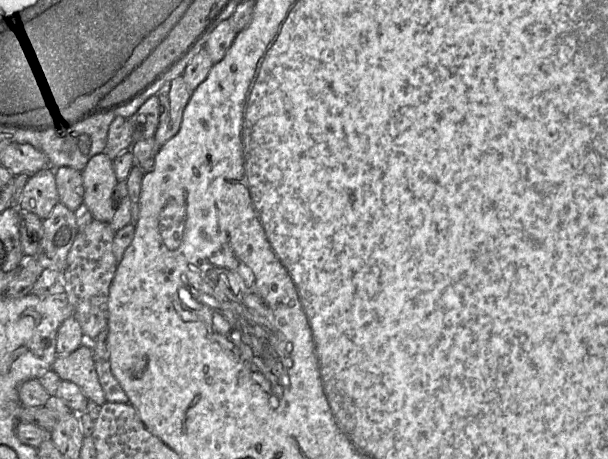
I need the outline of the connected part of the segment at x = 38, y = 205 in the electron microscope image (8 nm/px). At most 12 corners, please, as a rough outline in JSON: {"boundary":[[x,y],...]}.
{"boundary":[[54,169],[29,176],[18,210],[44,220],[58,202]]}

